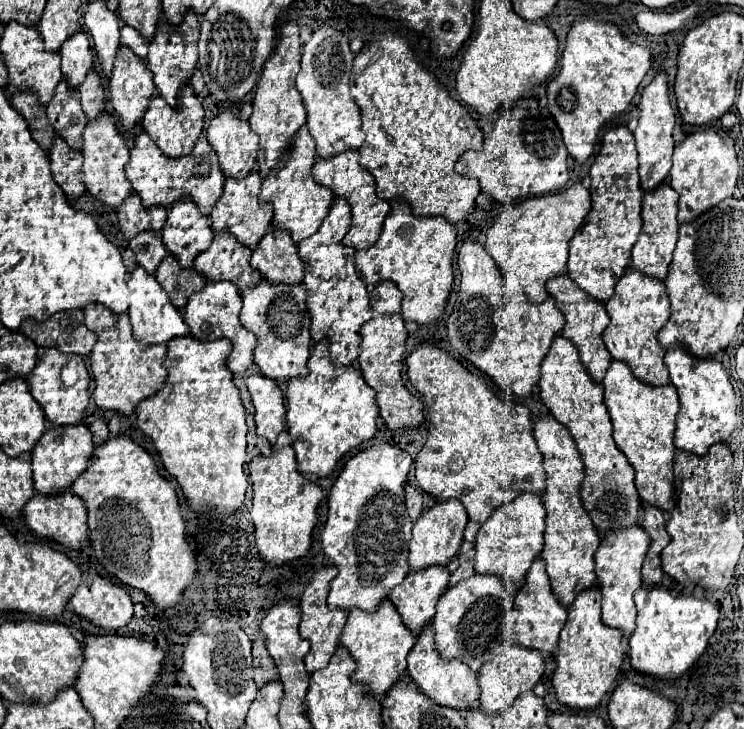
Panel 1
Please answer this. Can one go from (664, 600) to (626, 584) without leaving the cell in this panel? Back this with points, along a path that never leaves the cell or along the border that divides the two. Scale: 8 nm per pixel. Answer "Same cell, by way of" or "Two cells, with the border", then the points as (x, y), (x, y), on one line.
Two cells, with the border (631, 636), (631, 634), (635, 631), (636, 628), (635, 620), (637, 615), (637, 609), (634, 603), (634, 595), (635, 592), (643, 584)

